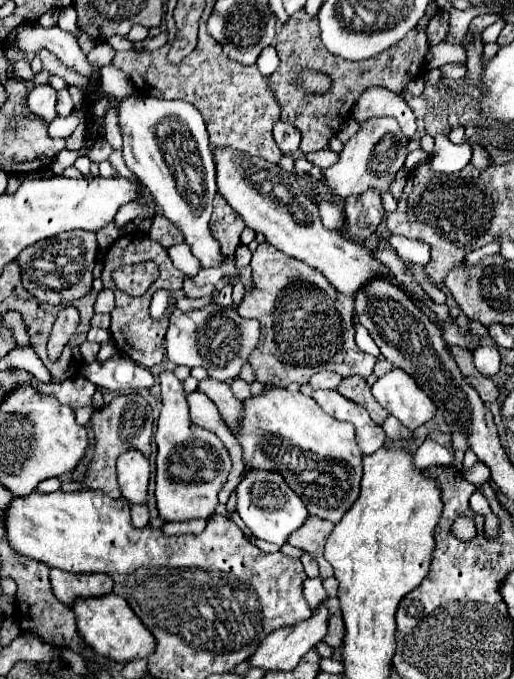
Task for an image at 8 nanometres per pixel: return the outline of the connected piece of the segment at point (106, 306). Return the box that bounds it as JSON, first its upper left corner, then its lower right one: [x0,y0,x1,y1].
[94,289,114,313]

